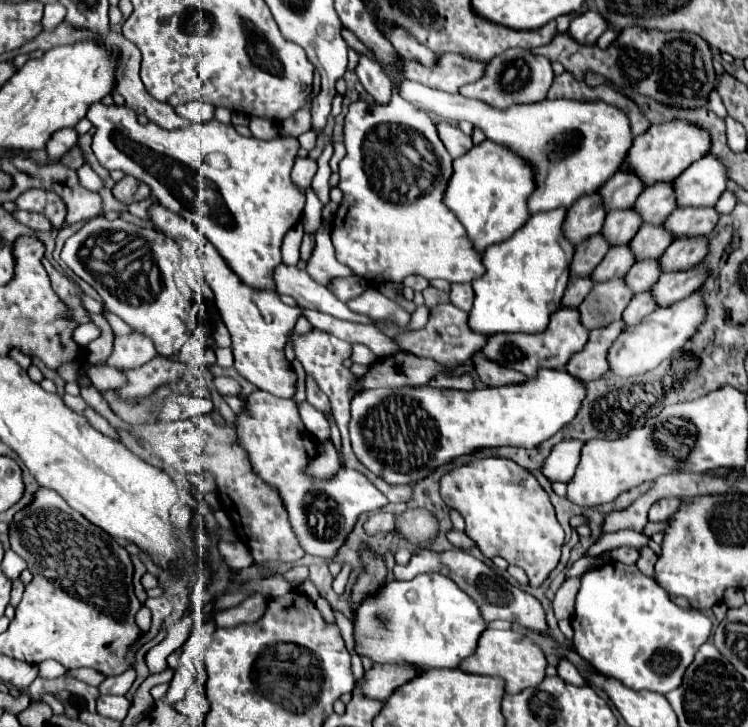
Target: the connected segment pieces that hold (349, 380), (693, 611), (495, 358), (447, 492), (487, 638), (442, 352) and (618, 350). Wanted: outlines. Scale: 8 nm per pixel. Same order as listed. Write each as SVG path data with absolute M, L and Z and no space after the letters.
M313 328L311 332L293 338L293 352L295 352L295 358L303 364L305 372L311 374L311 376L317 380L319 388L329 396L331 412L333 412L333 418L335 418L335 422L337 422L337 426L339 426L339 432L341 432L341 454L343 454L343 460L345 460L345 462L343 462L345 468L353 468L353 470L365 474L365 476L387 496L389 502L403 502L403 500L409 500L409 498L411 498L411 486L391 486L391 484L387 484L385 480L381 480L381 478L377 478L375 474L371 474L371 472L355 458L355 454L353 454L353 450L351 450L351 442L349 442L349 434L347 434L349 402L351 402L353 394L359 390L359 388L355 386L355 382L357 382L355 376L349 372L349 368L343 366L343 360L351 356L351 344L349 344L349 342L343 342L343 340L339 340L339 338L335 338L335 336L327 334L327 332L321 332L321 330Z
M611 560L605 566L589 570L581 576L581 586L575 600L573 632L573 648L601 674L621 680L631 690L653 690L667 694L681 684L687 666L695 658L695 652L707 642L711 634L711 620L697 608L677 606L667 592L653 578L641 574L637 566Z
M559 308L555 314L551 314L551 322L545 332L541 334L493 334L491 338L487 338L485 346L481 348L481 354L491 362L497 362L505 368L513 368L525 374L527 378L535 378L539 368L553 368L553 370L565 368L567 360L585 346L587 336L589 332L587 328L581 326L577 308Z
M483 458L455 468L441 478L441 498L465 518L465 532L477 542L479 550L487 558L501 556L523 568L531 588L539 588L559 564L565 534L555 518L555 508L535 476L517 462Z
M485 630L479 638L477 650L471 658L465 658L461 662L461 670L469 674L487 674L487 676L501 676L505 680L505 692L517 694L529 686L537 686L545 678L545 654L539 646L535 646L531 640L519 636L513 630Z
M439 304L429 308L429 322L423 330L407 330L395 336L397 346L403 352L411 352L417 356L425 356L425 358L433 358L437 362L441 362L447 368L453 368L461 362L465 362L467 358L471 358L485 342L485 336L475 334L473 330L469 330L467 326L467 312L451 306L451 304Z
M695 292L689 298L675 302L669 308L657 308L639 324L629 326L623 330L623 334L619 334L619 338L613 342L607 354L609 370L613 374L619 374L621 378L631 378L657 368L663 360L667 360L673 352L677 352L697 332L697 326L703 322L703 318L705 318L705 306L701 294Z

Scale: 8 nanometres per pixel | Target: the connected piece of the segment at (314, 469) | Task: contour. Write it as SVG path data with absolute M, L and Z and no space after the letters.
M331 439L323 443L323 453L319 454L319 458L317 460L313 460L311 462L311 474L315 474L317 478L329 478L329 476L333 476L337 470L339 470L339 466L341 466L339 462L339 454L337 454L337 450L335 450L335 446L333 446L333 442Z

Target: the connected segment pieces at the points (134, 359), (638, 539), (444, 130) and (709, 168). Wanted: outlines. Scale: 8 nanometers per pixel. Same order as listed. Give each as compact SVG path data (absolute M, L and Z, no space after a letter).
M133 332L131 336L119 336L115 338L113 354L107 360L107 366L115 368L139 368L147 362L151 362L157 356L155 346L149 338L145 338L141 332Z
M617 530L617 532L611 532L611 534L603 534L597 544L593 544L587 552L587 556L597 556L605 550L613 550L613 548L619 548L619 546L633 546L633 548L639 548L643 546L643 542L647 544L649 542L649 536L643 534L643 532L633 532L633 530Z
M439 122L439 124L437 124L437 132L439 132L439 138L441 138L441 142L445 144L447 152L451 154L451 158L459 158L459 156L463 156L467 150L473 148L471 136L463 134L457 126L453 126L453 124L449 124L449 122Z
M707 154L673 180L677 206L713 206L723 194L725 182L727 172L723 164Z

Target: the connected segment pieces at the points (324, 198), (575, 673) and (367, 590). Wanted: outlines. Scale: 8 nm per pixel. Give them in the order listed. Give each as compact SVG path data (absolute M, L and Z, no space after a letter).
M327 142L325 144L325 150L323 154L319 156L319 170L313 178L313 190L317 194L317 198L321 200L321 204L327 204L329 202L329 174L331 174L331 168L329 168L329 158L333 154L333 144Z
M565 658L559 660L559 664L557 664L557 676L561 676L565 682L569 682L573 686L585 686L585 680L579 674L579 670Z
M363 550L361 558L365 562L365 572L359 576L357 584L353 586L353 608L357 608L365 596L373 594L379 586L383 586L385 572L387 572L383 560L377 558L373 552Z

